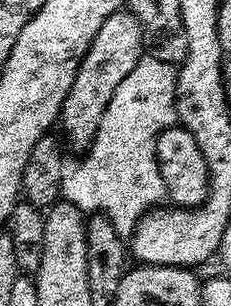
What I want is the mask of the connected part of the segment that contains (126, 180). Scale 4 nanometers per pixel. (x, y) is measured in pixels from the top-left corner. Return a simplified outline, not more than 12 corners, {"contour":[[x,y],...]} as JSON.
{"contour":[[120,81],[65,202],[116,233],[163,202],[156,140],[175,126]]}

